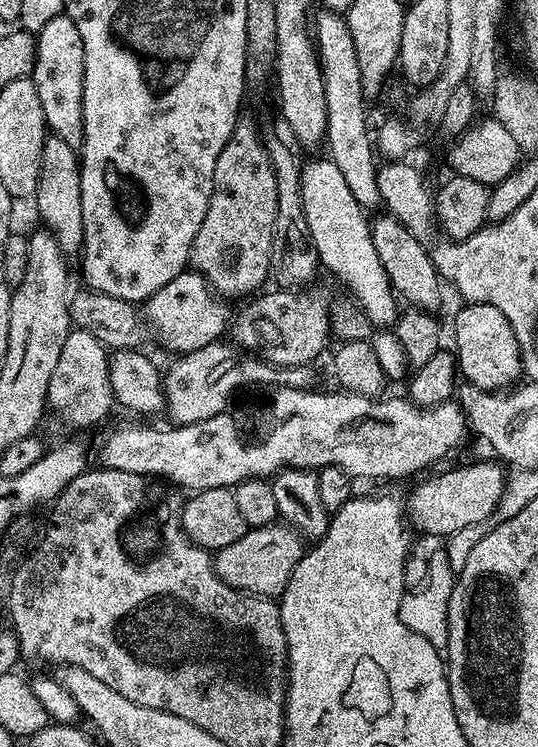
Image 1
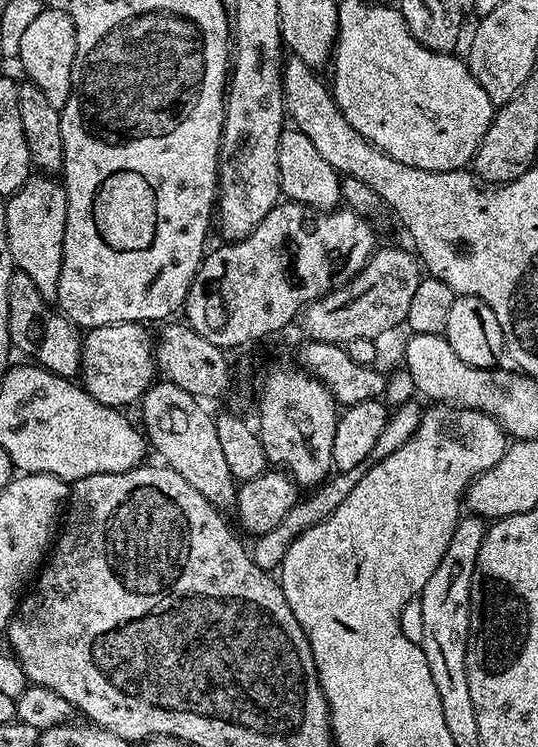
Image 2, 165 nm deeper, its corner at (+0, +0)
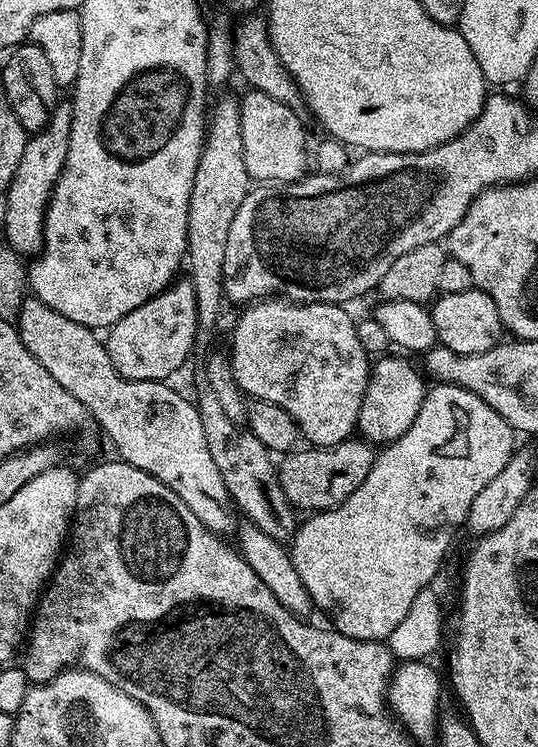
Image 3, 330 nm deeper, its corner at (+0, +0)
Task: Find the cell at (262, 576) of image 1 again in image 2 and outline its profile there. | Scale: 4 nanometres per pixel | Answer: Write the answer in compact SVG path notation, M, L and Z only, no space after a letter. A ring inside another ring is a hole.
M408 400L405 404L400 404L397 408L391 409L386 426L379 436L378 442L374 442L374 450L370 450L370 454L366 458L366 462L361 462L358 466L354 466L354 470L346 470L345 472L336 472L329 475L323 484L319 485L315 490L307 493L308 497L304 497L297 501L297 504L290 510L290 514L286 514L283 522L267 531L266 534L257 537L252 545L253 560L257 566L268 571L275 571L281 561L284 560L285 554L297 539L310 526L317 525L326 518L330 518L330 514L334 514L334 510L338 510L338 506L342 506L342 502L346 502L346 497L354 491L354 486L358 486L358 482L362 482L362 478L374 467L378 462L382 462L382 458L390 458L390 454L394 454L394 450L398 450L398 446L402 446L414 434L414 430L418 430L420 425L420 416L422 413L421 405L416 405L414 401Z

